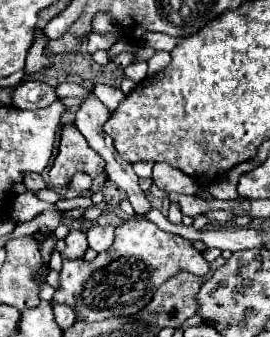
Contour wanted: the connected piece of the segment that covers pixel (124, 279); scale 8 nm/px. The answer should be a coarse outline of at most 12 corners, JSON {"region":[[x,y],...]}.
{"region":[[148,219],[94,261],[64,261],[56,303],[78,321],[134,315],[208,263]]}

